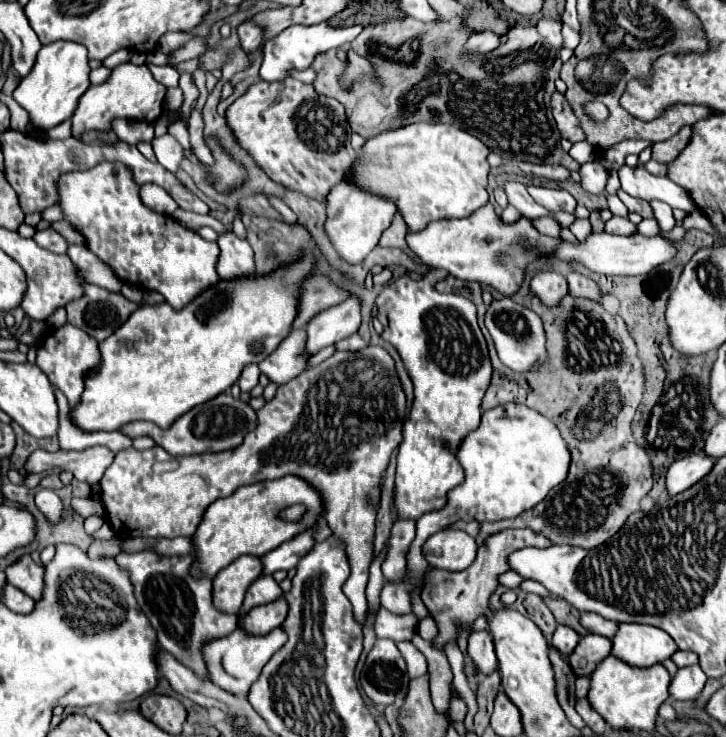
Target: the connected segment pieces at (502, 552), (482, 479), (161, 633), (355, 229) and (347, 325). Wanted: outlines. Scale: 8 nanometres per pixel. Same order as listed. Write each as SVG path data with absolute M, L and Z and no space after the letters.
M504 529L484 541L484 545L478 547L478 555L474 563L458 573L450 571L440 571L440 569L430 569L424 587L422 587L422 601L432 613L432 617L438 623L438 637L434 639L434 645L442 649L446 641L456 639L456 623L472 623L476 617L482 613L488 613L488 597L498 585L498 575L508 571L508 555L520 547L548 547L548 539L542 535L536 535L532 529Z
M518 403L484 411L480 427L460 443L456 459L464 469L464 481L448 493L448 501L442 509L424 513L416 523L416 539L406 555L406 575L414 581L422 579L430 567L422 557L422 545L432 533L444 529L456 519L476 519L482 523L520 515L520 511L540 503L556 483L566 479L570 463L568 447L564 445L556 425L538 411Z
M138 551L132 555L120 553L116 557L116 565L128 573L136 601L150 625L156 629L158 643L172 653L184 667L192 669L198 677L208 681L208 669L204 667L204 645L214 639L222 639L236 629L238 617L218 613L212 607L212 585L210 579L192 581L188 579L188 563L190 555L184 557L158 557L150 551Z
M342 181L338 183L330 193L328 193L328 199L326 199L328 207L326 207L326 223L324 223L324 229L326 229L326 235L328 239L332 241L334 249L338 251L338 255L348 261L350 265L356 265L356 263L362 263L366 259L366 255L378 245L380 241L380 235L384 233L384 229L390 227L392 223L392 217L396 213L396 207L394 203L386 201L386 199L380 199L380 197L374 197L370 193L364 193L364 191L358 191L356 187L352 187L350 183Z
M346 299L318 315L314 315L306 325L306 347L302 357L316 355L316 351L334 345L336 341L350 337L360 327L360 305L358 299Z

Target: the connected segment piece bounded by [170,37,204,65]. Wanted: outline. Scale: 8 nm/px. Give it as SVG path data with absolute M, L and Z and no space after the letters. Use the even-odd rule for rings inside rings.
M194 37L194 39L188 41L184 47L176 49L176 51L172 53L172 61L170 61L170 65L176 65L176 63L186 61L186 59L198 59L202 53L204 53L204 45L202 45L202 41L200 41L200 37Z

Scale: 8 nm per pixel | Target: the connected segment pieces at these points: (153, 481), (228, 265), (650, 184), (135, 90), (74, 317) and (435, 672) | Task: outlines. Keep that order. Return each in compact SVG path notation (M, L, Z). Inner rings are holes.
M372 345L356 353L336 351L318 367L304 371L302 375L290 379L286 385L280 385L274 399L270 399L258 411L258 429L252 431L240 447L184 457L174 457L160 445L154 445L148 451L138 451L134 447L118 451L114 463L106 469L100 481L100 499L104 503L108 523L114 529L114 535L120 539L130 539L136 535L148 539L192 537L206 507L216 499L228 497L244 485L272 481L284 475L296 475L308 481L320 493L320 499L324 503L324 519L328 519L332 533L344 537L346 541L352 573L344 583L344 595L350 599L356 619L364 623L368 609L364 589L368 583L368 567L374 557L374 505L378 503L382 473L388 467L390 453L402 441L402 419L406 417L404 403L406 397L388 351Z
M232 231L218 239L220 245L220 259L218 259L218 275L222 279L240 279L240 277L254 277L256 263L254 251L248 241L238 239Z
M622 165L618 171L618 177L620 177L622 191L626 191L632 197L646 199L646 201L658 199L658 201L664 201L672 207L684 209L688 213L692 213L696 209L690 193L684 187L672 183L668 177L652 175L644 167Z
M122 63L112 69L110 77L100 85L90 85L86 93L80 97L80 103L70 117L72 121L72 137L82 139L88 131L112 131L112 121L130 119L130 121L146 121L152 113L152 121L156 121L162 113L166 87L158 83L146 65Z
M86 283L84 295L68 303L68 323L80 327L96 341L110 337L140 305L128 301L122 293Z
M417 633L411 641L426 657L432 703L436 712L443 714L447 711L452 697L453 674L447 656L436 649L431 641L422 639Z

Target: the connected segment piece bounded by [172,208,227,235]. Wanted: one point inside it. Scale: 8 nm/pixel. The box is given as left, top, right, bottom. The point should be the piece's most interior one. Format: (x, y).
(190, 220)

